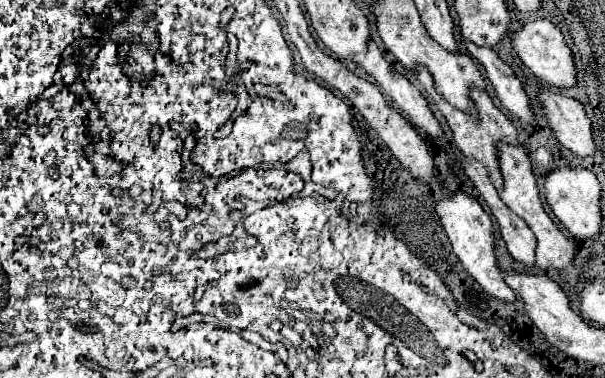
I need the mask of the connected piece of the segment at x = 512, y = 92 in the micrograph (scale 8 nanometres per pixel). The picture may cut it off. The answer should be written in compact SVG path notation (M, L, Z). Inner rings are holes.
M462 38L462 44L466 46L468 54L484 66L486 76L492 82L494 92L496 92L498 100L502 102L502 106L508 112L512 112L514 116L518 116L522 122L534 124L534 114L530 110L528 96L520 84L520 80L514 76L512 68L508 64L504 64L492 48L480 48L464 38Z

